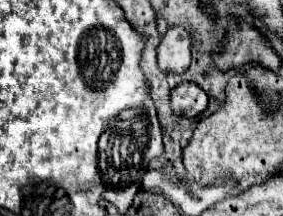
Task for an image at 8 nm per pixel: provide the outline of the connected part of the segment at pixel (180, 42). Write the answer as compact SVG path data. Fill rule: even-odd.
M179 26L169 28L157 48L159 68L167 74L183 74L191 62L189 46L191 46L191 38L187 30L179 30Z

